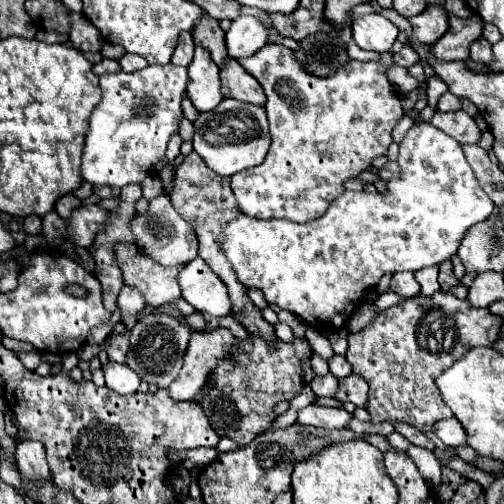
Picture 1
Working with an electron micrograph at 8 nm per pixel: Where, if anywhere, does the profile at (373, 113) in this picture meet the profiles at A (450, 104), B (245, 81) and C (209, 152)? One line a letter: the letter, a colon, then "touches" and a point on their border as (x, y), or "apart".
A: apart
B: touches (255, 79)
C: touches (267, 150)

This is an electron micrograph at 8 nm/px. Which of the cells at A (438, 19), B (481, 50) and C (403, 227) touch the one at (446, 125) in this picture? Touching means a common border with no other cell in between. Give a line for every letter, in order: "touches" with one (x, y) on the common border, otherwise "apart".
A: apart
B: apart
C: touches (444, 132)

